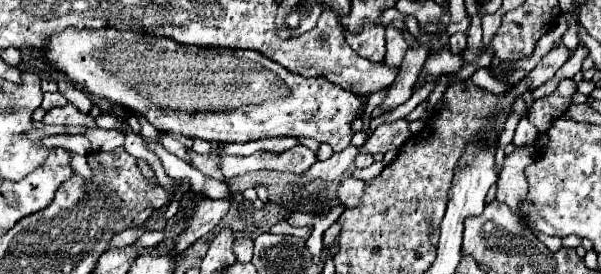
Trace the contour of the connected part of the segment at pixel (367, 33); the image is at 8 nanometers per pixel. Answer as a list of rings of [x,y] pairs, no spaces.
[[[366,23],[364,29],[362,29],[362,33],[358,33],[358,35],[346,33],[346,41],[348,41],[348,45],[360,57],[370,59],[372,63],[384,63],[386,39],[384,39],[384,27],[382,25]]]

